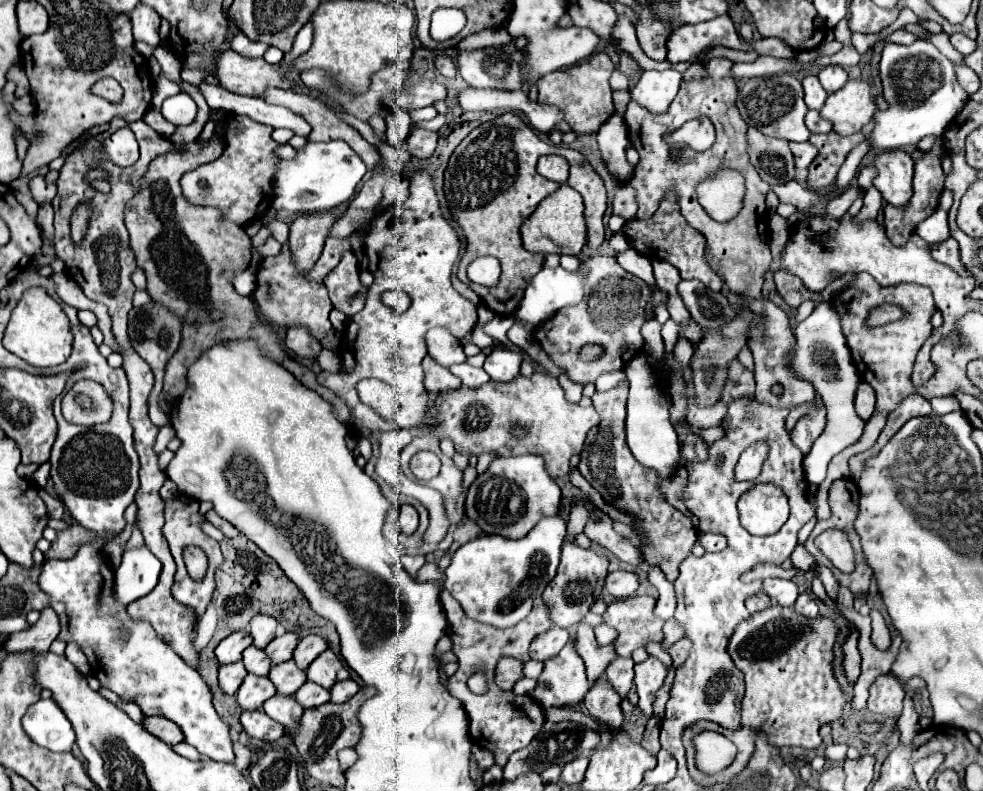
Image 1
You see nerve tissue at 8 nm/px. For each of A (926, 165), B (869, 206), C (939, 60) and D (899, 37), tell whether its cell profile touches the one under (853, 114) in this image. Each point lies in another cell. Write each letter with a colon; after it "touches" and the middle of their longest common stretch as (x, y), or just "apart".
A: apart
B: apart
C: touches (873, 117)
D: apart

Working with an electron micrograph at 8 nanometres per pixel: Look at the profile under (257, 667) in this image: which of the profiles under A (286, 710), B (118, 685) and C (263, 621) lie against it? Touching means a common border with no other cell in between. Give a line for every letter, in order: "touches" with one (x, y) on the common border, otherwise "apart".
A: apart
B: apart
C: touches (258, 647)

